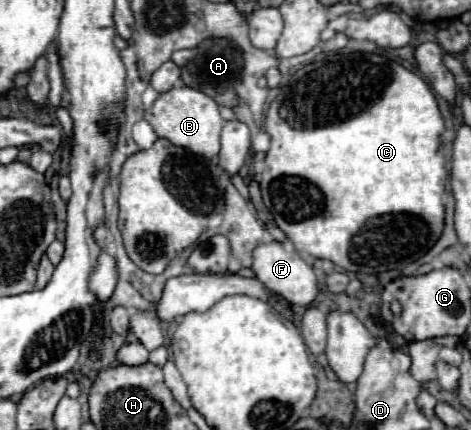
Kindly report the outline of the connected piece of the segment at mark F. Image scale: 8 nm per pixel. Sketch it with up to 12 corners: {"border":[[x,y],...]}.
{"border":[[292,247],[254,249],[252,271],[292,305],[318,297],[314,269]]}

